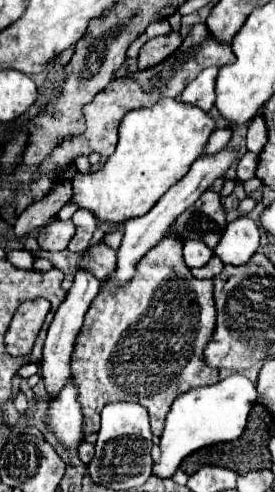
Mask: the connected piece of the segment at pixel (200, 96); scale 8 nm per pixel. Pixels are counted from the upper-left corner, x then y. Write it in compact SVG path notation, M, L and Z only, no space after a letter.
M217 66L205 68L193 82L187 84L187 88L181 94L181 102L209 112L215 104L215 78L217 78L217 72L219 72Z

